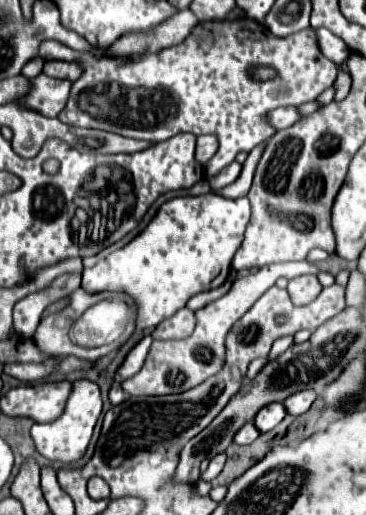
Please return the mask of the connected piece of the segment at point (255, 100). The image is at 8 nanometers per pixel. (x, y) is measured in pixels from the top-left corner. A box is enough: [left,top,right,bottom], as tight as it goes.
[39,17,339,179]

